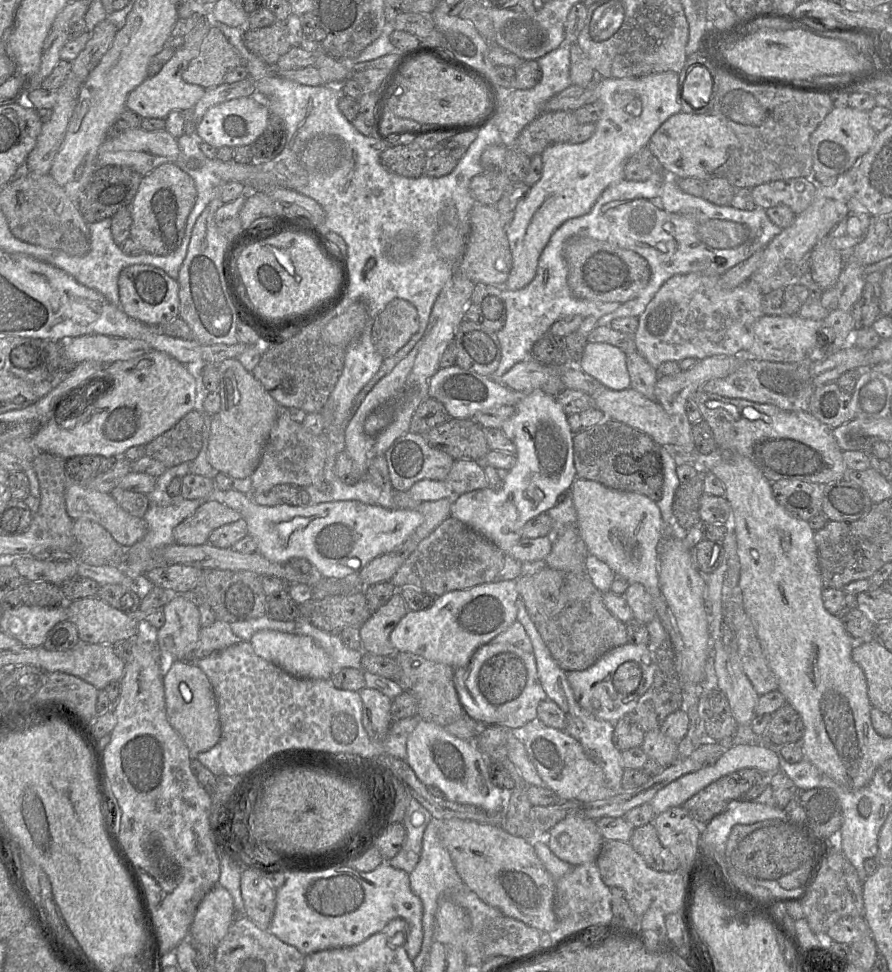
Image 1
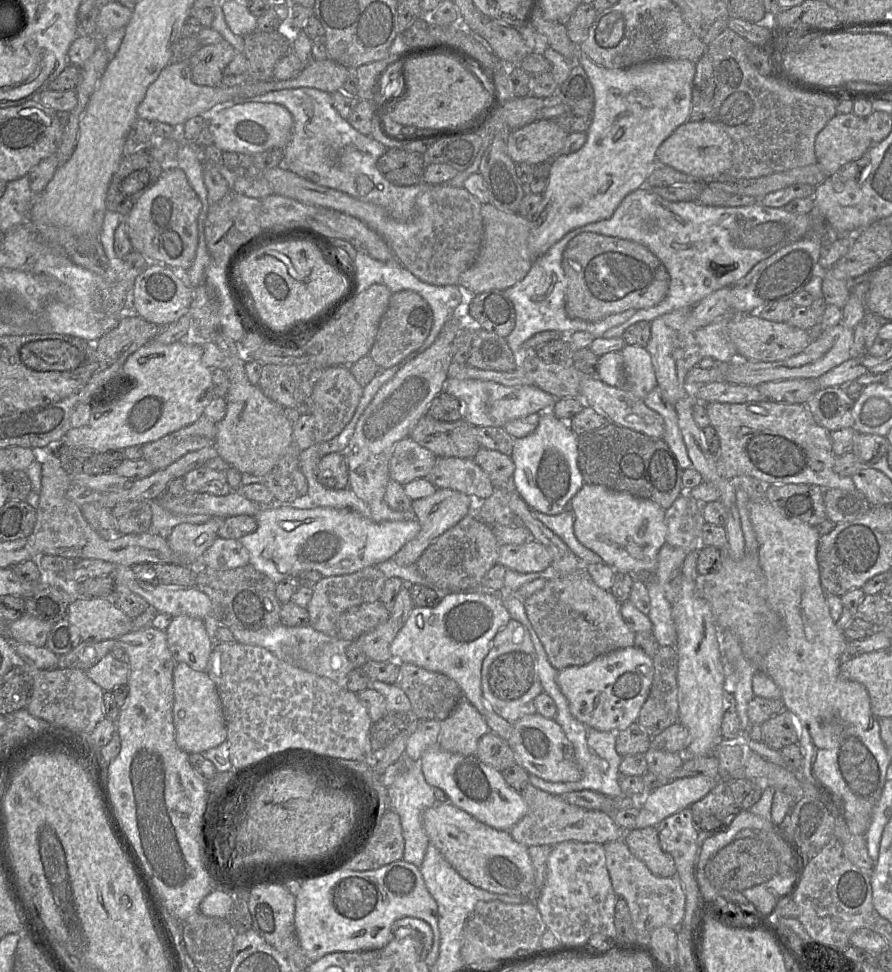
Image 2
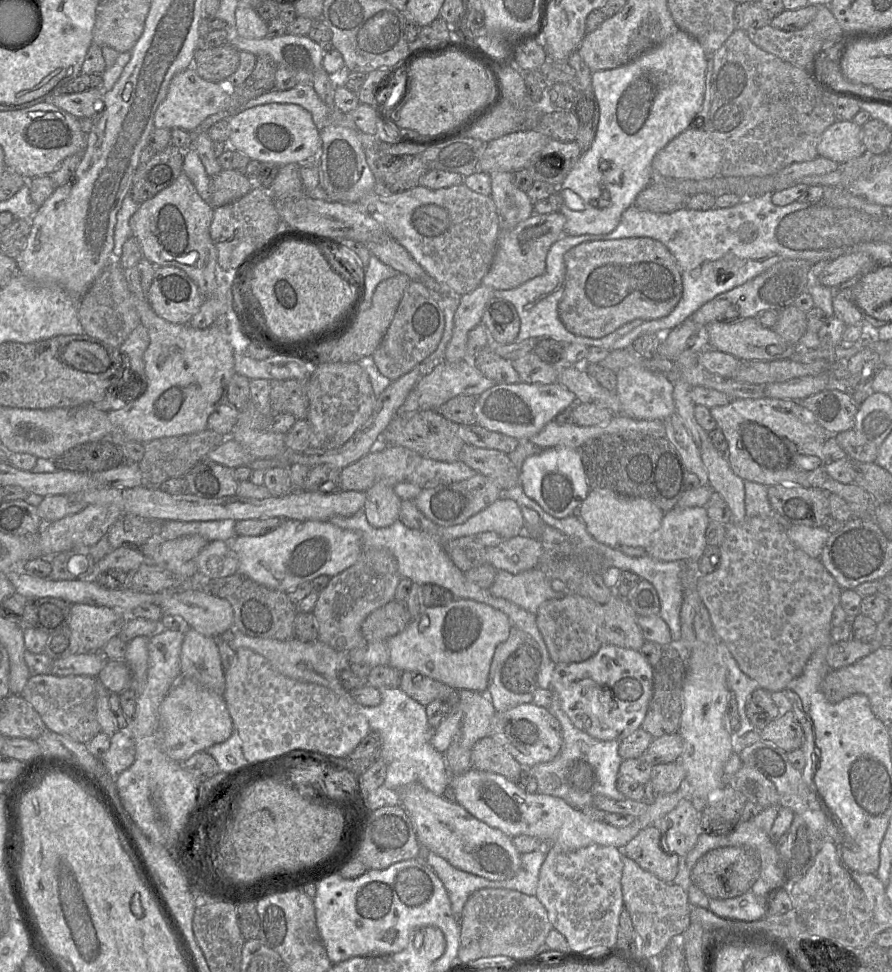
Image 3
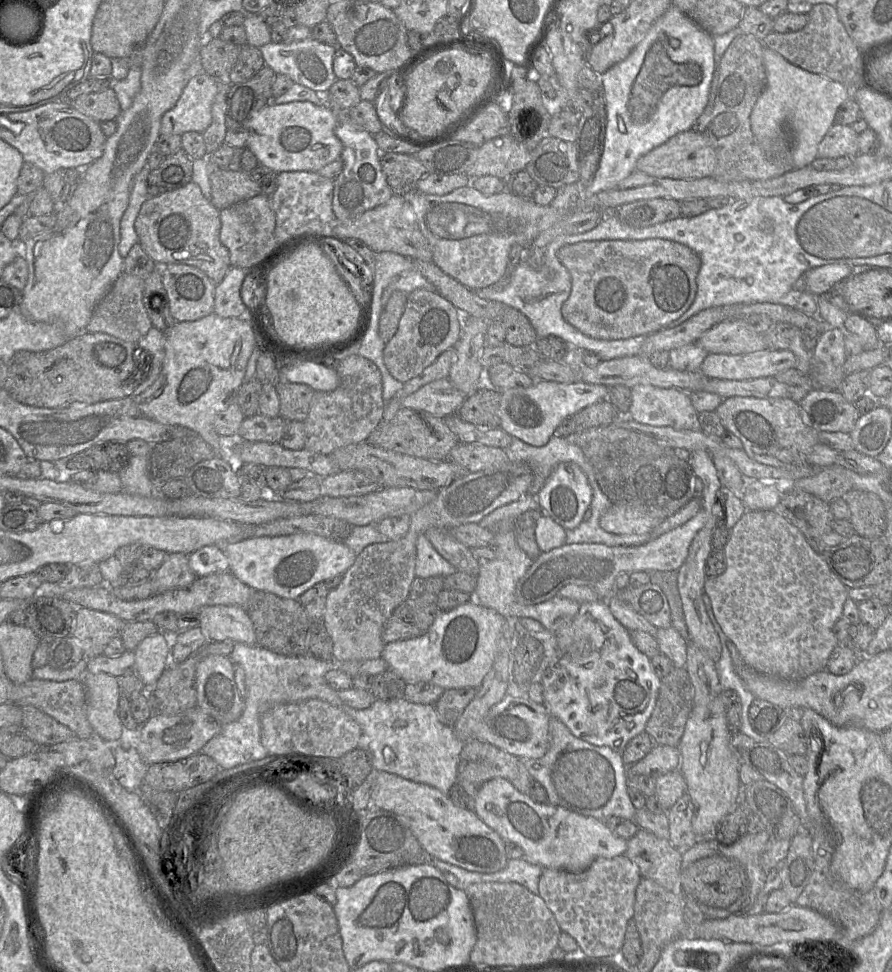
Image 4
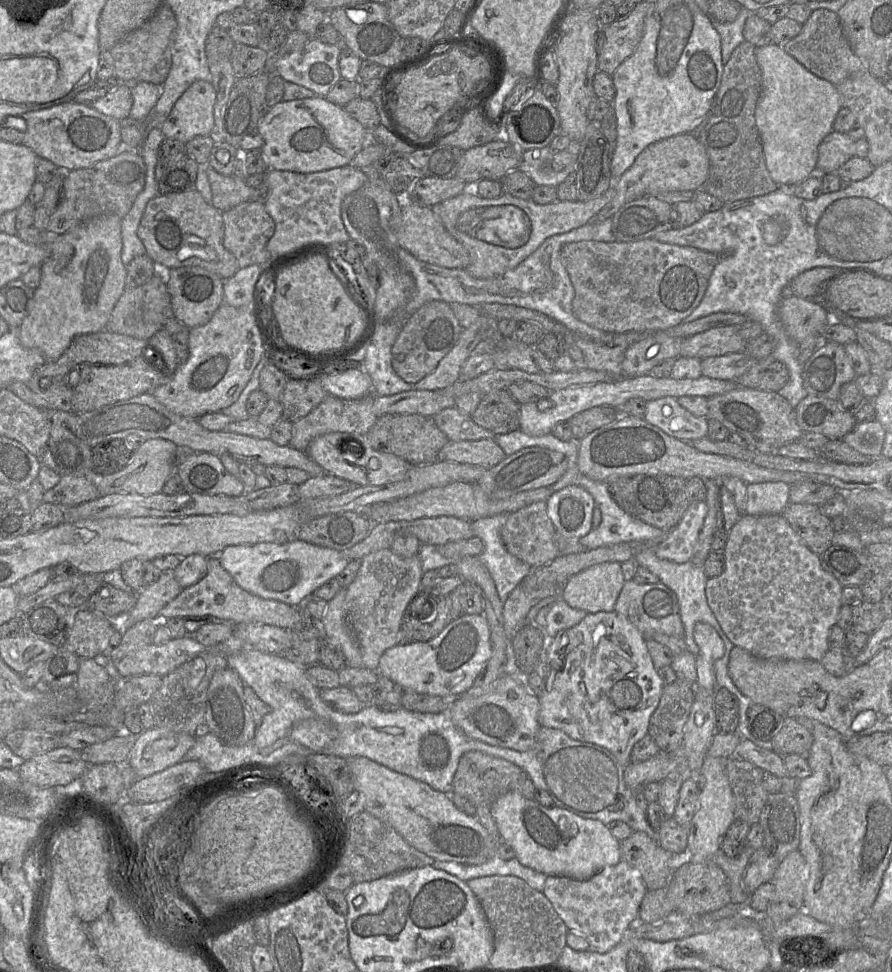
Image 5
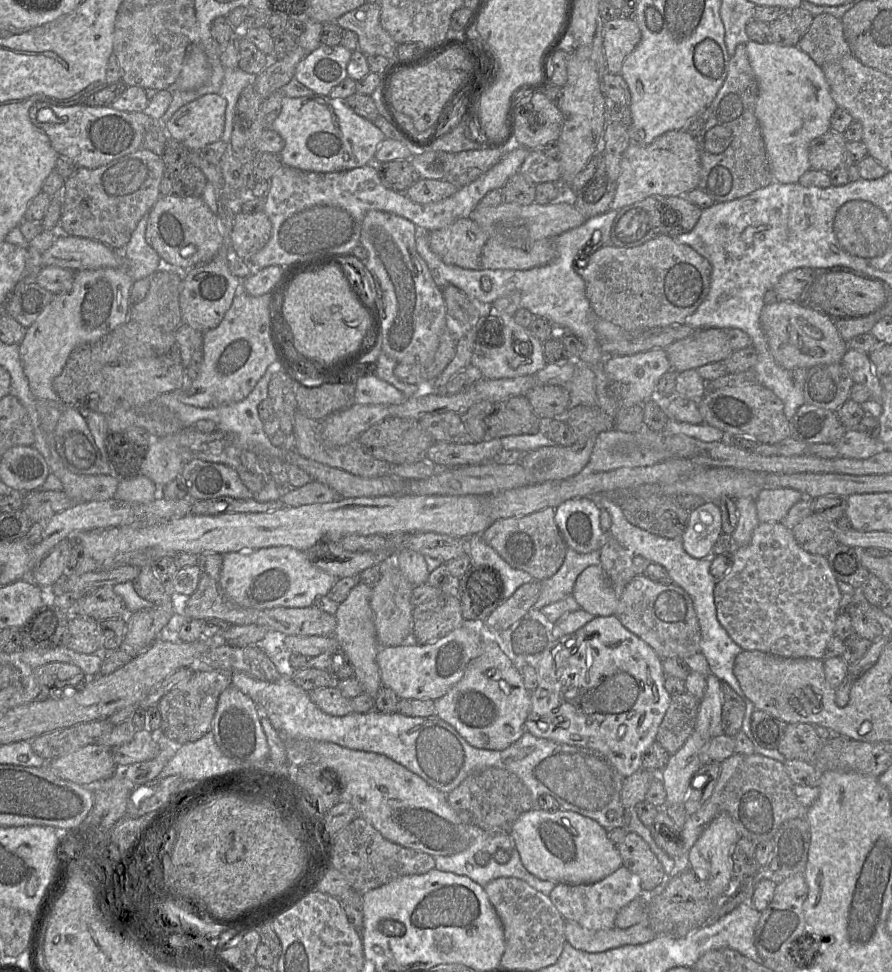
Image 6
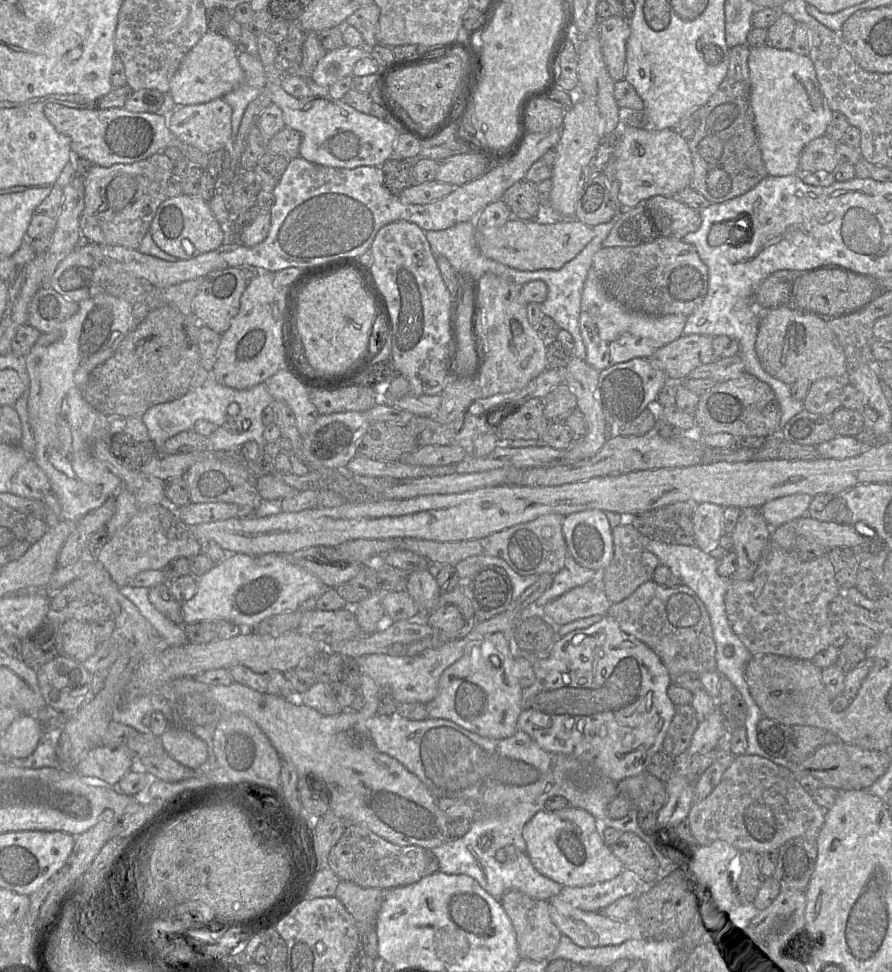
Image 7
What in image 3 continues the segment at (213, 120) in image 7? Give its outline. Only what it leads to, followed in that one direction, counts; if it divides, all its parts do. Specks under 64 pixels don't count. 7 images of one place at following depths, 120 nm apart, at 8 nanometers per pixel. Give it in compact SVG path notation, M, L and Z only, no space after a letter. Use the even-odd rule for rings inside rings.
M194 67L177 73L171 80L165 99L159 104L155 115L156 128L181 128L194 131L207 117L229 108L230 89L223 83L201 78Z

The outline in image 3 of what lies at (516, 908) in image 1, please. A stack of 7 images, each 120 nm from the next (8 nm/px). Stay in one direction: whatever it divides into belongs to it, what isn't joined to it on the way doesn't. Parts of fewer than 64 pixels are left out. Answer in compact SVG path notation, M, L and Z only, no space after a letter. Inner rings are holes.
M410 783L398 790L403 806L421 846L437 854L461 871L492 881L511 879L521 865L521 854L512 838L476 819L457 802L448 802L420 783Z

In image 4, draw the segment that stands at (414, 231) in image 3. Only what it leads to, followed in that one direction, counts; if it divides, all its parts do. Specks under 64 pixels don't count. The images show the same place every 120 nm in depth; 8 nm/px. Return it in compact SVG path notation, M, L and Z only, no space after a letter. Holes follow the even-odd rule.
M470 185L444 195L426 194L415 188L402 196L410 202L418 227L430 245L432 262L473 291L502 279L514 245L528 246L539 233L574 211L541 206L532 197L524 198L509 190L484 195Z

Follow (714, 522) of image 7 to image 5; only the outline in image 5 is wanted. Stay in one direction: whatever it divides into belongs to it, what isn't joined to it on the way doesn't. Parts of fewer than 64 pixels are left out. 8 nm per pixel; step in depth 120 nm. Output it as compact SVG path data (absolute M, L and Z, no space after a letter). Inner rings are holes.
M705 501L690 503L678 525L656 547L657 557L675 563L689 562L695 552L707 511Z

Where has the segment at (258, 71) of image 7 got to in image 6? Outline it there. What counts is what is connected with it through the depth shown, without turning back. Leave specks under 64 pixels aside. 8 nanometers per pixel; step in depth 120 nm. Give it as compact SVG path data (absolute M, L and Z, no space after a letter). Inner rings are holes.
M240 68L225 69L225 74L218 94L223 97L226 102L225 109L225 125L221 139L230 144L233 117L237 100L241 91L248 85L254 85L256 75L246 73Z

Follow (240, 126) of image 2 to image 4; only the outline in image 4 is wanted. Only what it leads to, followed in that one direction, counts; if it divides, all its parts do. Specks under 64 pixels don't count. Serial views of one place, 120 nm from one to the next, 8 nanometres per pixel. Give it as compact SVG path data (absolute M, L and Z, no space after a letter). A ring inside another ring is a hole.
M293 101L266 105L245 122L249 137L246 148L253 152L259 165L275 172L317 172L340 157L343 149L335 134L338 113L329 106L315 105L310 101Z

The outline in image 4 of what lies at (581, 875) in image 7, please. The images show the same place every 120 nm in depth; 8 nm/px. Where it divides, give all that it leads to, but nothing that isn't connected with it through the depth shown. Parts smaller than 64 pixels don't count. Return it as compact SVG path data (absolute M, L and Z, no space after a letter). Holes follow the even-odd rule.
M503 778L491 779L477 789L473 811L505 842L519 845L524 859L542 868L581 873L595 860L612 859L627 850L628 840L615 835L605 822L548 802L537 803Z

